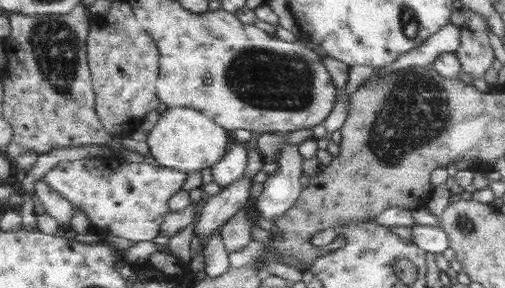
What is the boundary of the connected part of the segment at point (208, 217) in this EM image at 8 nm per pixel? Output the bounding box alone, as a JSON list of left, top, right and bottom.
[195,141,263,240]

